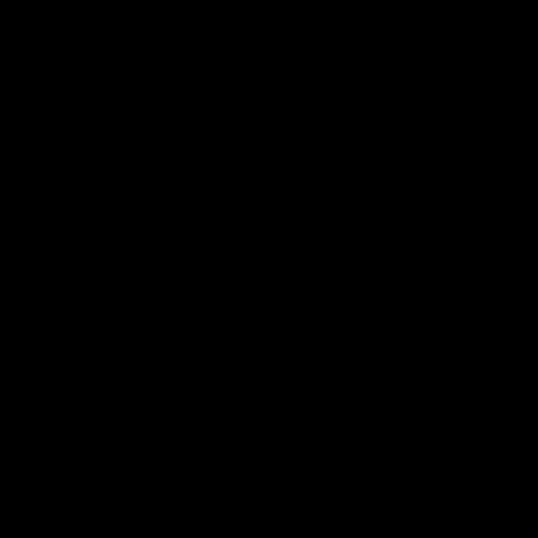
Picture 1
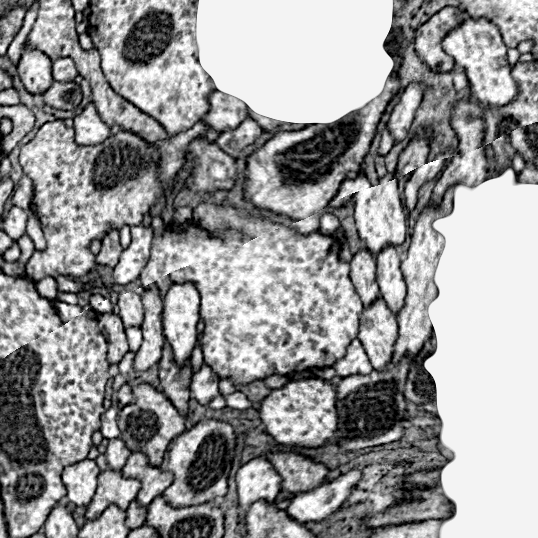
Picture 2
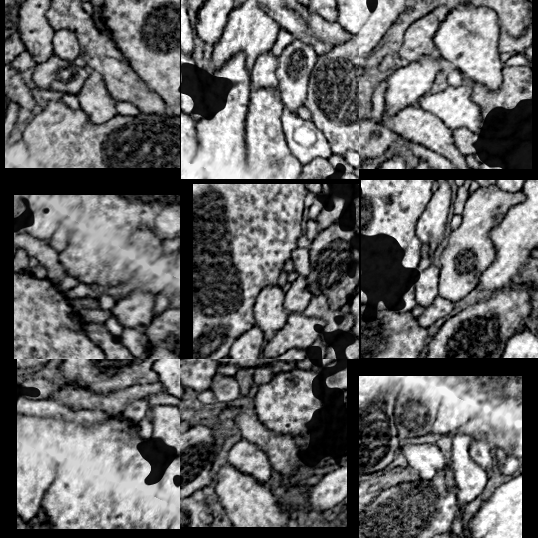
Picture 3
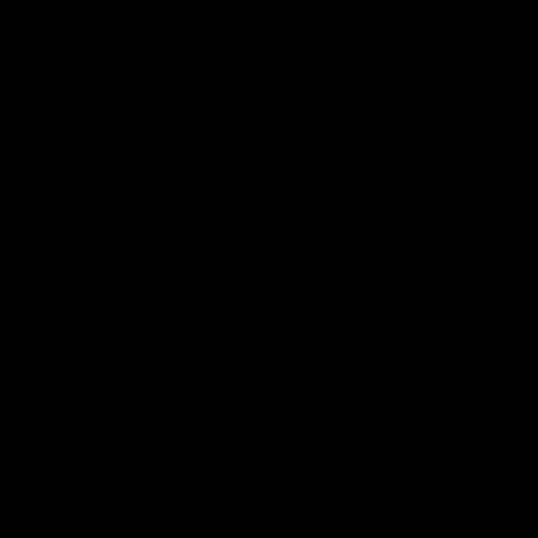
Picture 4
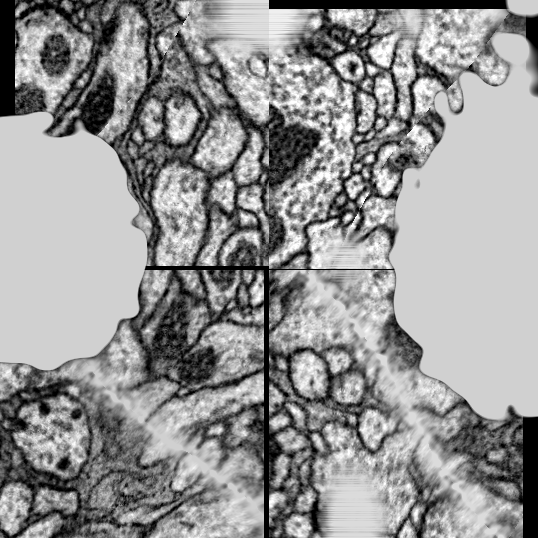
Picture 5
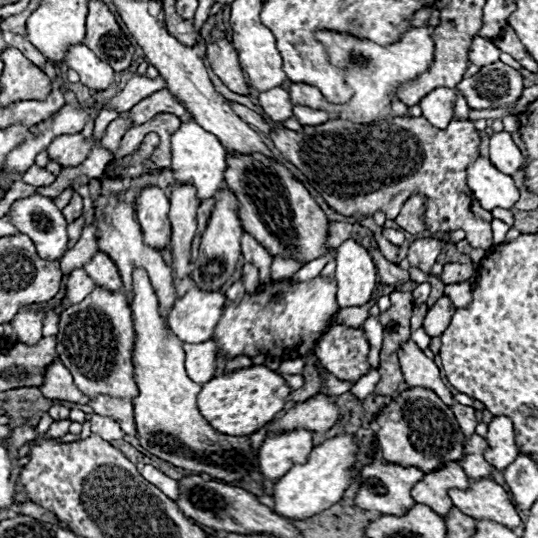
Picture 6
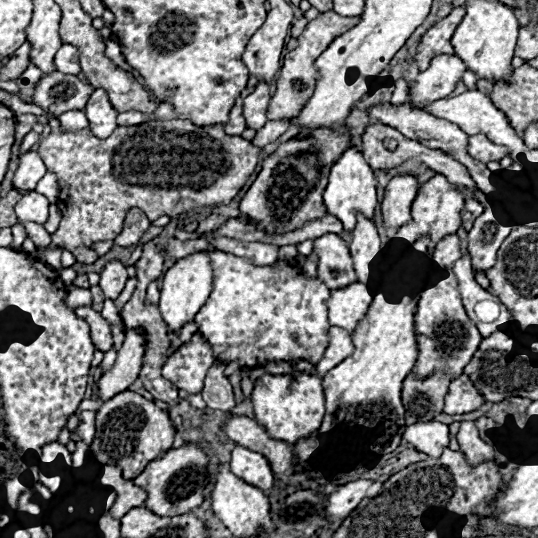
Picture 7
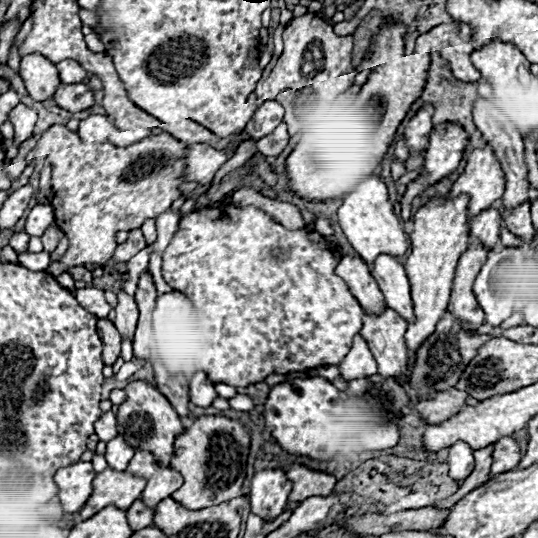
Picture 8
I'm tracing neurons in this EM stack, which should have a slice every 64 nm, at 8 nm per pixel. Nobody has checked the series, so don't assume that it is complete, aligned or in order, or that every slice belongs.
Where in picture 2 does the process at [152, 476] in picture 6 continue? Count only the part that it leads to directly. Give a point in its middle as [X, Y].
[317, 505]

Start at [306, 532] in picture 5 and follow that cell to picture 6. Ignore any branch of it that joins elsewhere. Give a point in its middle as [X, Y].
[493, 191]

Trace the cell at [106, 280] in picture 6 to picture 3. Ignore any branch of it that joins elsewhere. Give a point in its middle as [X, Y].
[264, 74]

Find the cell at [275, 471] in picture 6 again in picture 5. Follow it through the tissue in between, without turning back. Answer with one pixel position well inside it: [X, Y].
[15, 502]

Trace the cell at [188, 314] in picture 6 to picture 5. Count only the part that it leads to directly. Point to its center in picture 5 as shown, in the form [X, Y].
[121, 360]

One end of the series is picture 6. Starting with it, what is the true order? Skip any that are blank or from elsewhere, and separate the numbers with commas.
6, 7, 3, 2, 8, 5

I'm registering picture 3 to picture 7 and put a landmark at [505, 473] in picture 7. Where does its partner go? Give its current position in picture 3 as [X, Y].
[494, 488]

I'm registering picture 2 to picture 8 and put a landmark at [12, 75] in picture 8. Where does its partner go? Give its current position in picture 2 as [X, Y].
[10, 77]

